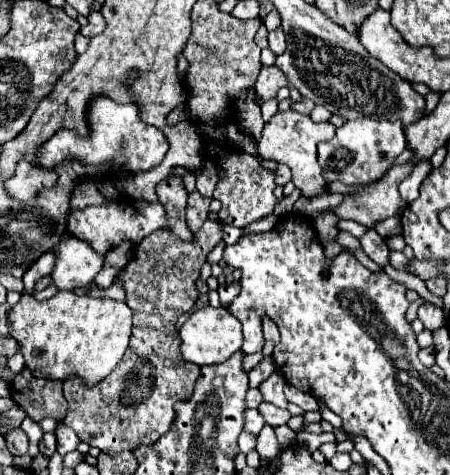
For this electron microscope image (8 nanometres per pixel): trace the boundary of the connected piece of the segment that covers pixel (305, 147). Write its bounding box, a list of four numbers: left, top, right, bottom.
[257,110,335,196]

